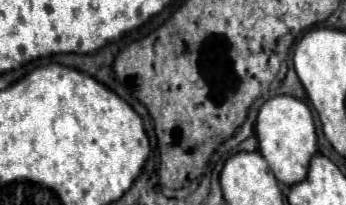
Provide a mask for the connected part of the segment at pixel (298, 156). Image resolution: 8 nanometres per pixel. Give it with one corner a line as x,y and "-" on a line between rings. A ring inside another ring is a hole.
286,94
266,100
258,112
256,138
258,138
258,152
266,158
270,170
282,184
292,186
304,180
308,172
308,160
316,154
316,130
312,112
306,106
306,102

